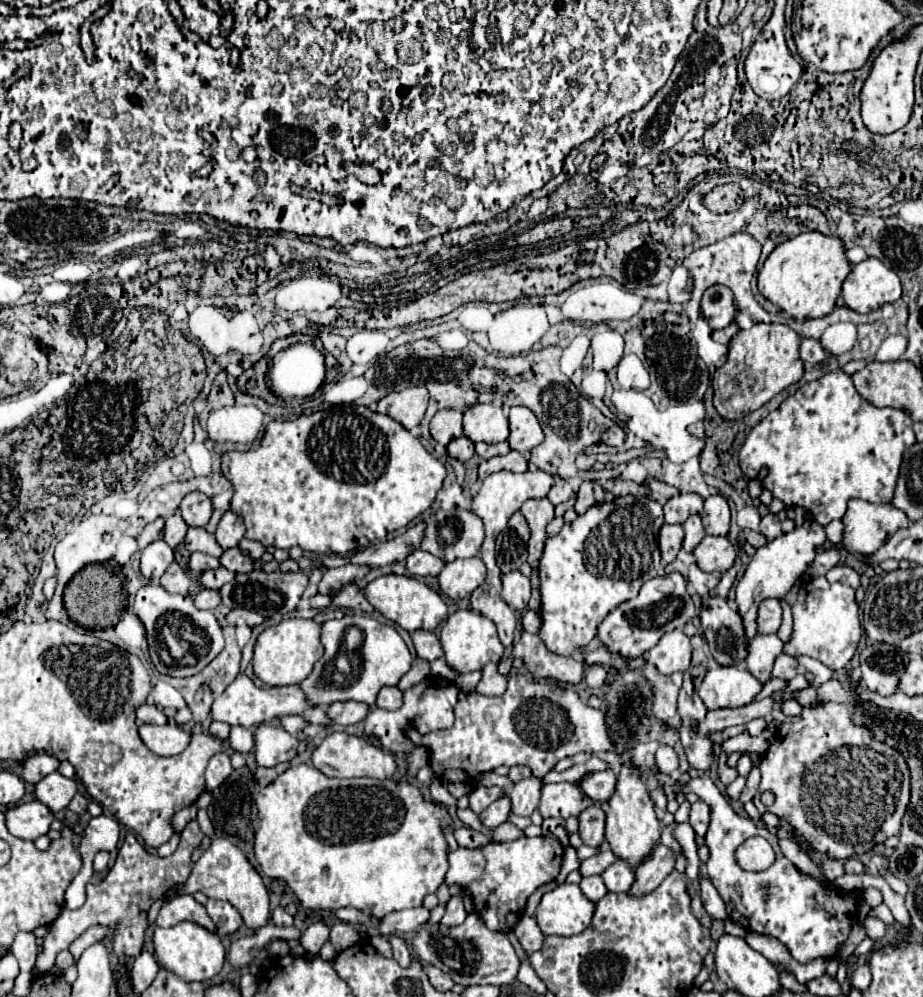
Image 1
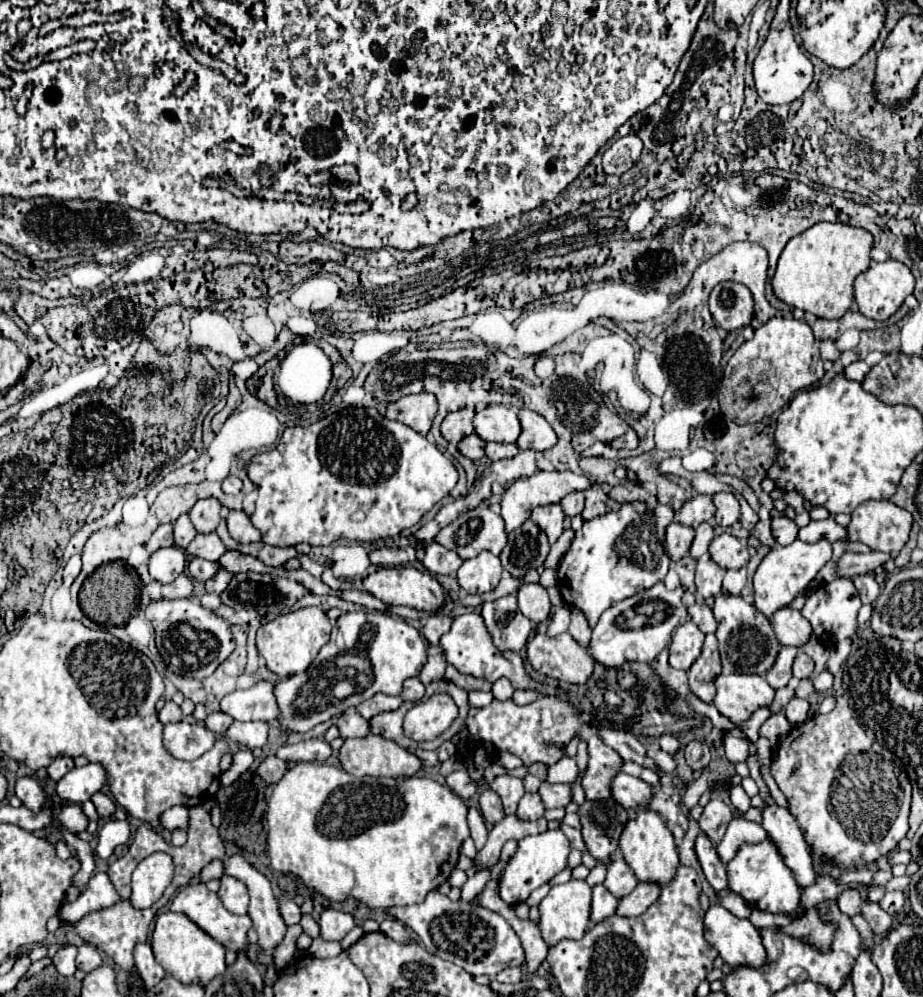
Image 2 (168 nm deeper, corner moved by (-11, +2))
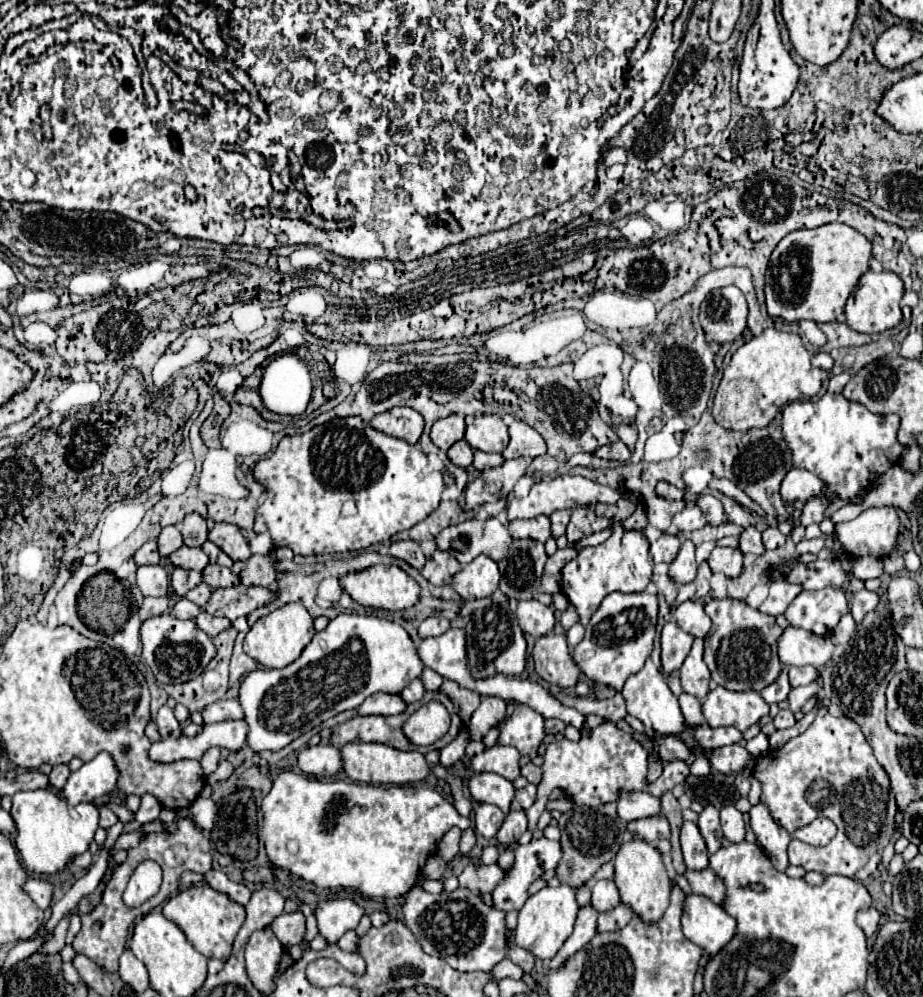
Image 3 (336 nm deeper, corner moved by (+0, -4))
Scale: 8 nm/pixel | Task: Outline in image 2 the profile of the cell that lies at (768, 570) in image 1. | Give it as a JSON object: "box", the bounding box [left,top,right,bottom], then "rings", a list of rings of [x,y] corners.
{"box":[753,538,831,618],"rings":[[[799,538],[789,546],[775,546],[769,554],[761,560],[755,576],[753,576],[753,590],[755,590],[755,608],[763,612],[767,618],[773,616],[775,610],[787,606],[807,590],[815,574],[831,560],[831,542],[821,538],[813,544],[801,542]]]}

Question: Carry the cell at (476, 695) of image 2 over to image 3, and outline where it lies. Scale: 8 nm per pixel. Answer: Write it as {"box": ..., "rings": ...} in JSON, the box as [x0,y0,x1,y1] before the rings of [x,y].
{"box":[438,728,470,770],"rings":[[[462,728],[462,732],[448,744],[440,750],[440,762],[438,766],[450,770],[454,764],[458,764],[464,756],[464,750],[466,750],[466,744],[470,742],[470,736],[468,736],[468,730]]]}

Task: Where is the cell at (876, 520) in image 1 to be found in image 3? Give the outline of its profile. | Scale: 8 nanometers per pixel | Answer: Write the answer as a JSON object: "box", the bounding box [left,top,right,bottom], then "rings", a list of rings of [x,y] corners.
{"box":[836,506,900,556],"rings":[[[892,506],[868,508],[850,522],[836,524],[836,538],[842,548],[854,556],[888,556],[898,540],[900,518]]]}

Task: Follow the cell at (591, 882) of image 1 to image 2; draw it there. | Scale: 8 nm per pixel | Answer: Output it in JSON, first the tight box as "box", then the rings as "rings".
{"box":[591,884,619,922],"rings":[[[597,884],[593,888],[593,908],[591,908],[591,922],[601,922],[603,918],[611,916],[615,912],[615,906],[619,904],[619,900],[603,886]]]}

